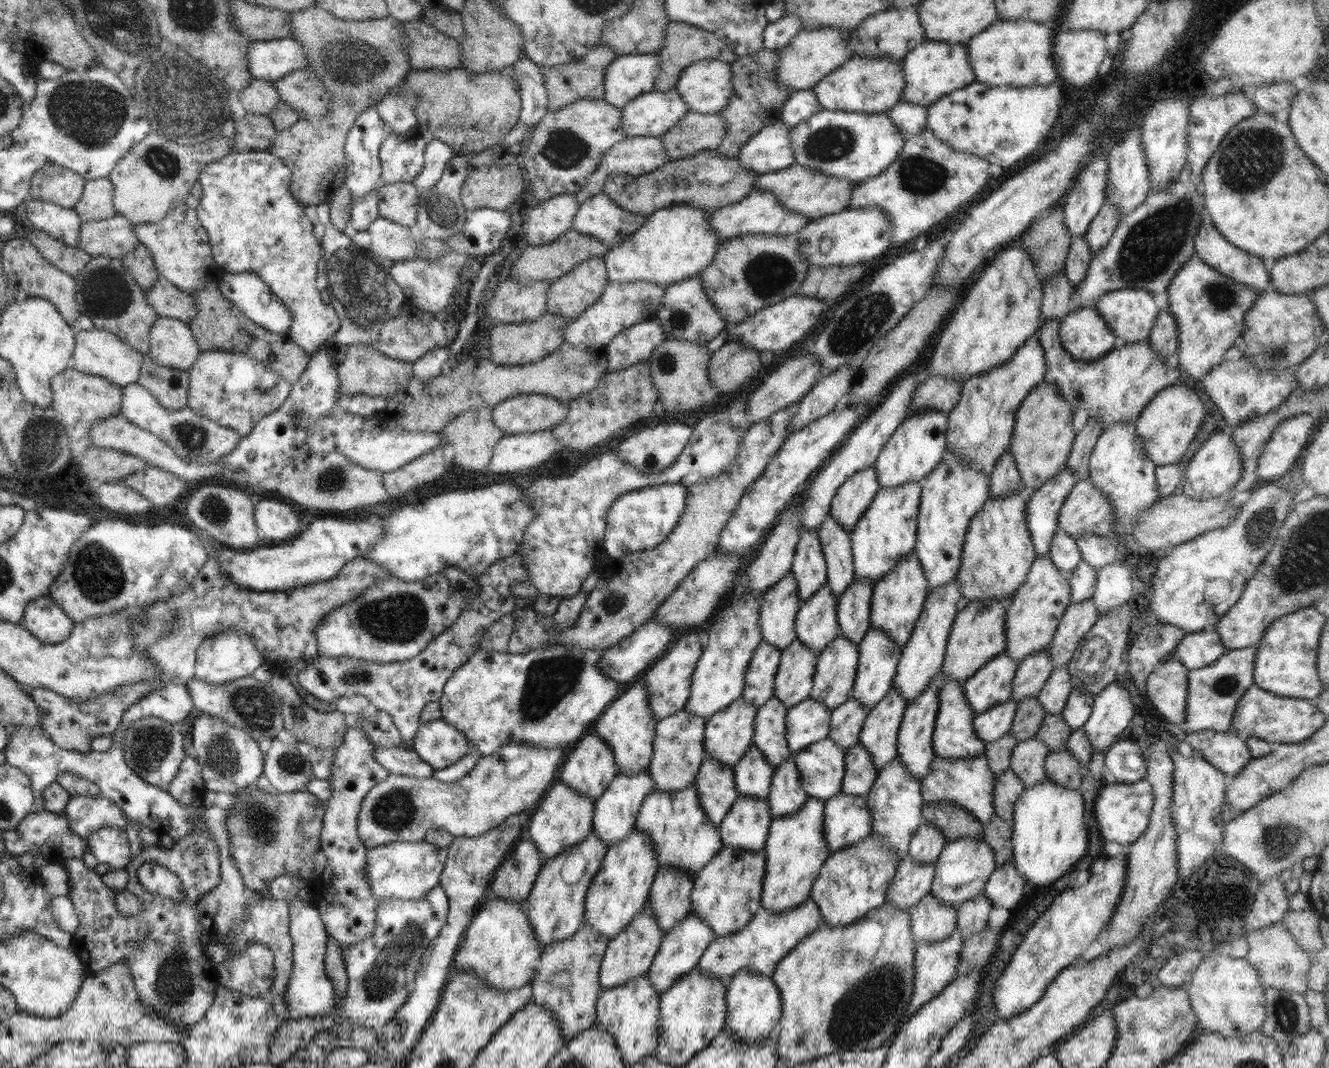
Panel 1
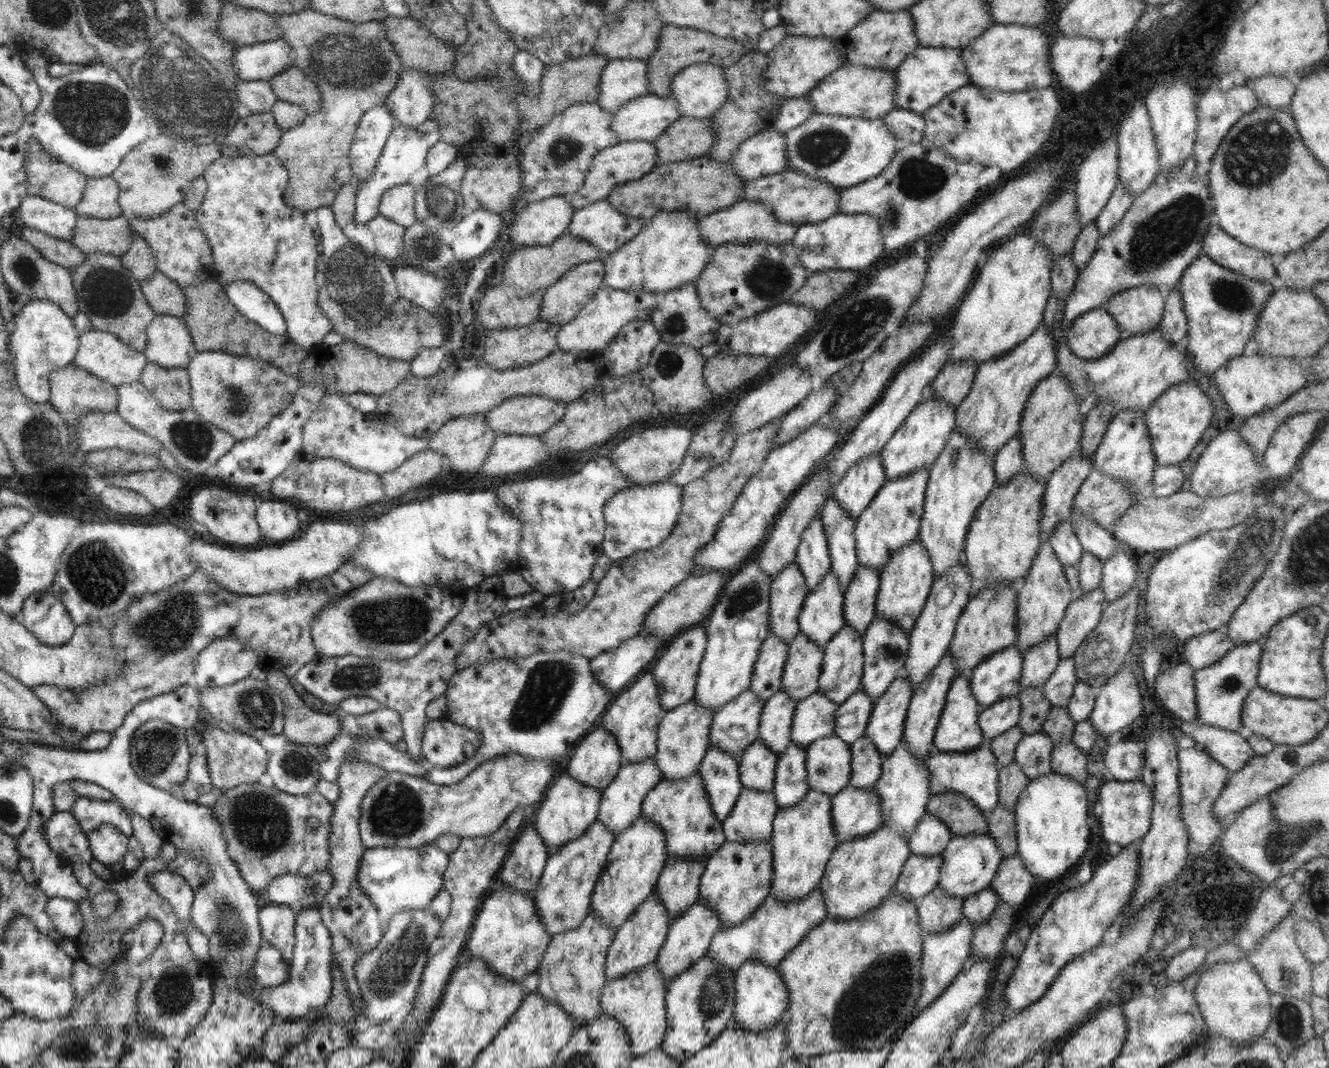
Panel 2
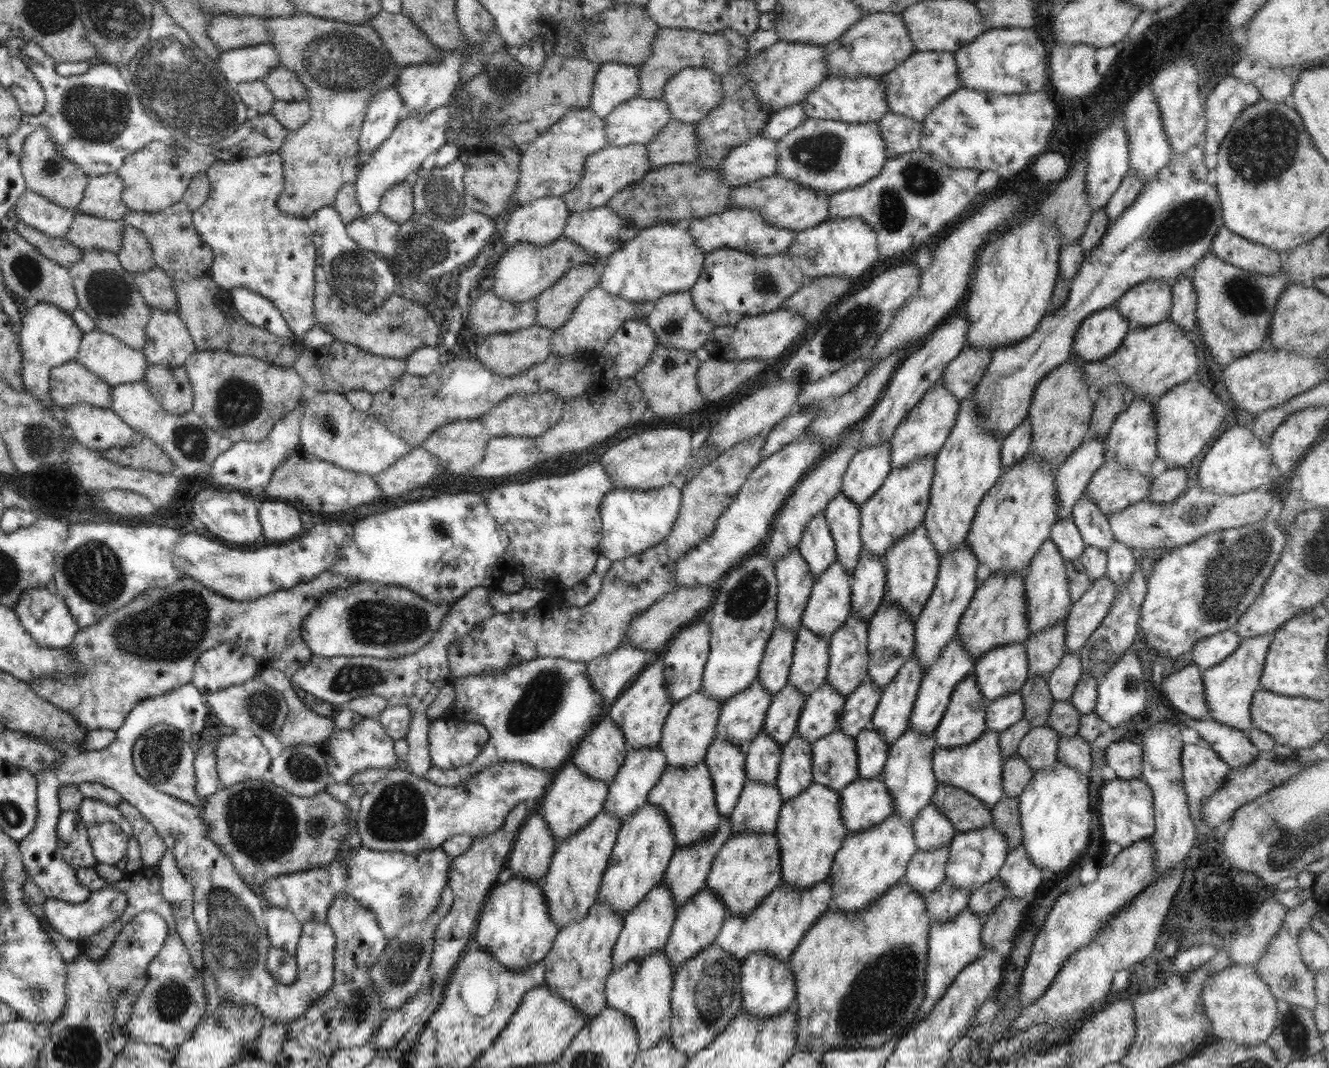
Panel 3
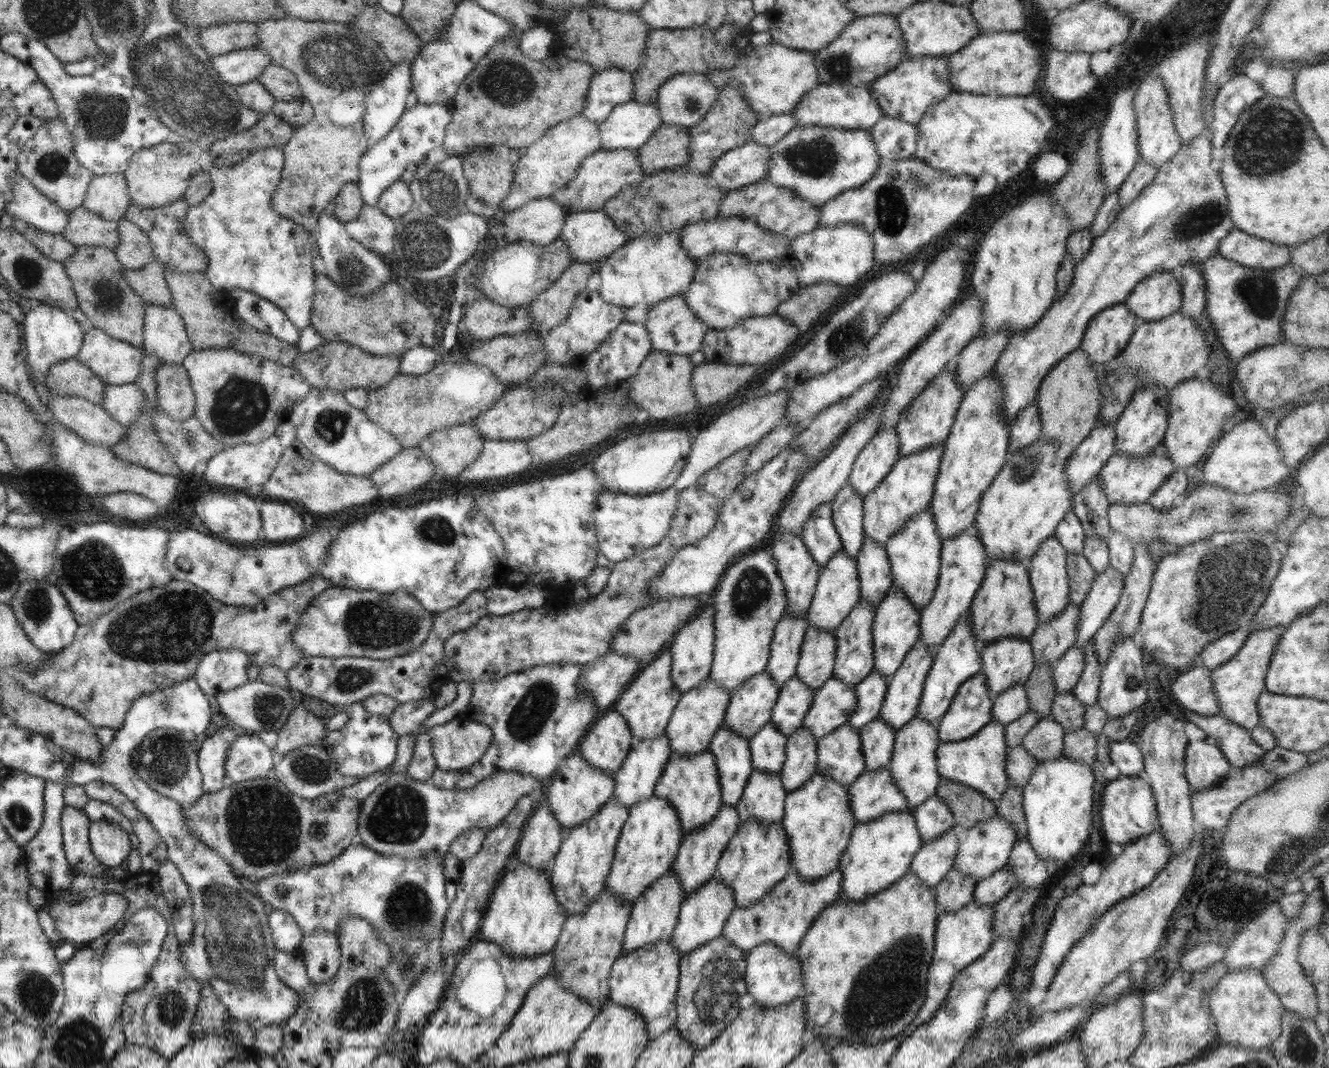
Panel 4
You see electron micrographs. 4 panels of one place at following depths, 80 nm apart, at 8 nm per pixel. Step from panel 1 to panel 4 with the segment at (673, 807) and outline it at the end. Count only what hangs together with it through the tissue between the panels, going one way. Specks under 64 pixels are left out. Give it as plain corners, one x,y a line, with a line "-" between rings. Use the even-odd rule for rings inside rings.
709,748
692,756
672,753
656,783
654,795
665,798
676,809
683,834
712,822
723,805
716,757

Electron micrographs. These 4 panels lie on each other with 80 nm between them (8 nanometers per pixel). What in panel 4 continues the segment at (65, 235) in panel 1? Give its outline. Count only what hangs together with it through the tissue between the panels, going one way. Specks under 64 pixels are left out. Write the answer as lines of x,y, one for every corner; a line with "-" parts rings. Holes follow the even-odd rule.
21,174
11,178
11,185
11,201
7,202
5,212
42,232
63,234
68,225
68,211
46,198
45,194

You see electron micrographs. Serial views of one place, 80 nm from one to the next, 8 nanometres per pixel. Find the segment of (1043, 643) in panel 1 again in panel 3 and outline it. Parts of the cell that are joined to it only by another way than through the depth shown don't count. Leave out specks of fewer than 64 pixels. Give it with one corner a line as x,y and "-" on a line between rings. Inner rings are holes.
1048,538
1042,543
1040,550
1026,567
1026,571
1023,572
1028,623
1030,623
1028,627
1030,627
1031,635
1054,627
1054,624
1064,621
1070,612
1073,601
1070,598
1064,562
1065,559
1060,555
1054,541

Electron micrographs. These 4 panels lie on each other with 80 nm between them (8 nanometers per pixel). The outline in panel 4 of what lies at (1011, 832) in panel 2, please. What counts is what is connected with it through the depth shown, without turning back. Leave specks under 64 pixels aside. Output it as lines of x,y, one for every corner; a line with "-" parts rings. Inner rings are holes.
1009,785
996,802
997,816
1005,818
1016,831
1018,841
1027,837
1027,819
1023,811
1023,789

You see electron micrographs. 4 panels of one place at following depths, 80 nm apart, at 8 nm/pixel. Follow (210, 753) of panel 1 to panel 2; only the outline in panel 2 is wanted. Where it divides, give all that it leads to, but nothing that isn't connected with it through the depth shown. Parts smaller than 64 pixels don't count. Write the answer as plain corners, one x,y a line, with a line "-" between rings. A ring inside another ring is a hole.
208,719
202,735
202,744
206,747
206,758
210,780
213,787
227,791
242,783
259,783
267,772
268,752
260,745
260,741
242,731
225,732
220,727
214,727

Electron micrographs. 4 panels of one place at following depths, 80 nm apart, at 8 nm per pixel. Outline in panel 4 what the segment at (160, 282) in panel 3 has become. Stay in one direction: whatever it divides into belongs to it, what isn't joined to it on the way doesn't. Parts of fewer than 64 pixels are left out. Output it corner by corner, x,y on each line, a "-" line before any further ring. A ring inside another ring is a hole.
150,263
138,270
122,270
126,282
147,304
173,308
169,286
165,279
165,268
158,263

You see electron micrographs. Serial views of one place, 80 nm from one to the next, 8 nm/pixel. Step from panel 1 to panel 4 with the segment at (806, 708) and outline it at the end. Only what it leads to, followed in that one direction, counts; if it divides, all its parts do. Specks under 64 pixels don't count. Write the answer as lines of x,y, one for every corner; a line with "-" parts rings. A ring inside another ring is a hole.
832,676
821,687
817,687
814,702
802,725
816,738
822,738
844,725
857,705
855,686
844,684

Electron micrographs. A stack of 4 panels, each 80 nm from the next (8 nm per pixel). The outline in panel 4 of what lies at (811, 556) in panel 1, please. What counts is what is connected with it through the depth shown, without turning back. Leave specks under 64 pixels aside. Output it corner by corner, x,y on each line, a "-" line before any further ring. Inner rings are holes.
830,502
819,506
809,514
800,535
810,556
822,570
842,546
841,538
833,523

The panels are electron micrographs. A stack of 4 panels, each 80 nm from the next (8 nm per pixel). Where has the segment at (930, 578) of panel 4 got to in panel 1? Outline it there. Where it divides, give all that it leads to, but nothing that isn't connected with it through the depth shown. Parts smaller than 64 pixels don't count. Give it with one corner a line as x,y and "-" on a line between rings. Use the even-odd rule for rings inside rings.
914,552
906,559
900,560
892,573
888,573
886,577
882,577
880,581
874,583
872,593
871,627
884,631
898,646
905,645
912,635
924,602
929,596
928,581
926,581
922,563
914,557

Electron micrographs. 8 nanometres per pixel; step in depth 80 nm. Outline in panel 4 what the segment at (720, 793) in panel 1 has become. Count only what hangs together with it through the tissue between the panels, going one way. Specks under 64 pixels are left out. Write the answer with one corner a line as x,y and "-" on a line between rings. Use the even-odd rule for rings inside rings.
722,725
710,741
709,751
716,757
722,804
737,805
754,770
749,740

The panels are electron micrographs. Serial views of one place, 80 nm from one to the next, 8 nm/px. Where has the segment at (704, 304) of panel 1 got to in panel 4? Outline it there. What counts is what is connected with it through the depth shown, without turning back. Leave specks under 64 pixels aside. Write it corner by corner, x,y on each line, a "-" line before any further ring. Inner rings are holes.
683,295
670,297
657,302
648,311
648,318
643,324
649,332
653,350
666,354
682,354
691,356
700,350
709,326
699,320
690,310

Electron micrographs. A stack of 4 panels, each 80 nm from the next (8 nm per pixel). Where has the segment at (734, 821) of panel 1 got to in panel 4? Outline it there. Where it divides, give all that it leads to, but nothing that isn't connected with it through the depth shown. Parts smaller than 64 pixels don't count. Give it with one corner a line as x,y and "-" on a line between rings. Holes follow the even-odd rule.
754,769
735,806
741,824
749,819
757,819
767,824
781,822
786,795
779,774
768,774

